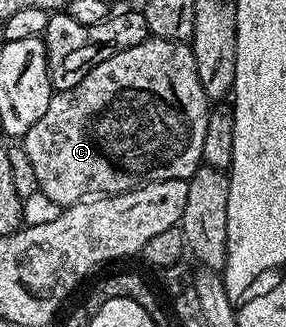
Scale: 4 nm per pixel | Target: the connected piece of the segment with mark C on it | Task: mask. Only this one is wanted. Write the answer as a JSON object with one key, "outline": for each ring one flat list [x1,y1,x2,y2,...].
{"outline":[[147,38,144,42,140,42,140,46,128,46,128,50,120,50,116,54,112,54,112,58,104,58,104,62,89,68,80,78,80,82,76,82,76,86,72,86,68,91,55,91,51,95,48,110,44,110,40,122,36,122,36,126,32,126,32,130,28,130,20,147,28,154,28,159,32,161,32,167,36,170,38,191,48,194,48,198,52,198,52,202,69,206,93,197,95,194,127,192,153,180,189,180,202,164,204,130,208,130,211,107,211,101,207,100,204,94,204,86,200,86,200,74,196,74,196,58,192,54,189,43,181,40]]}

